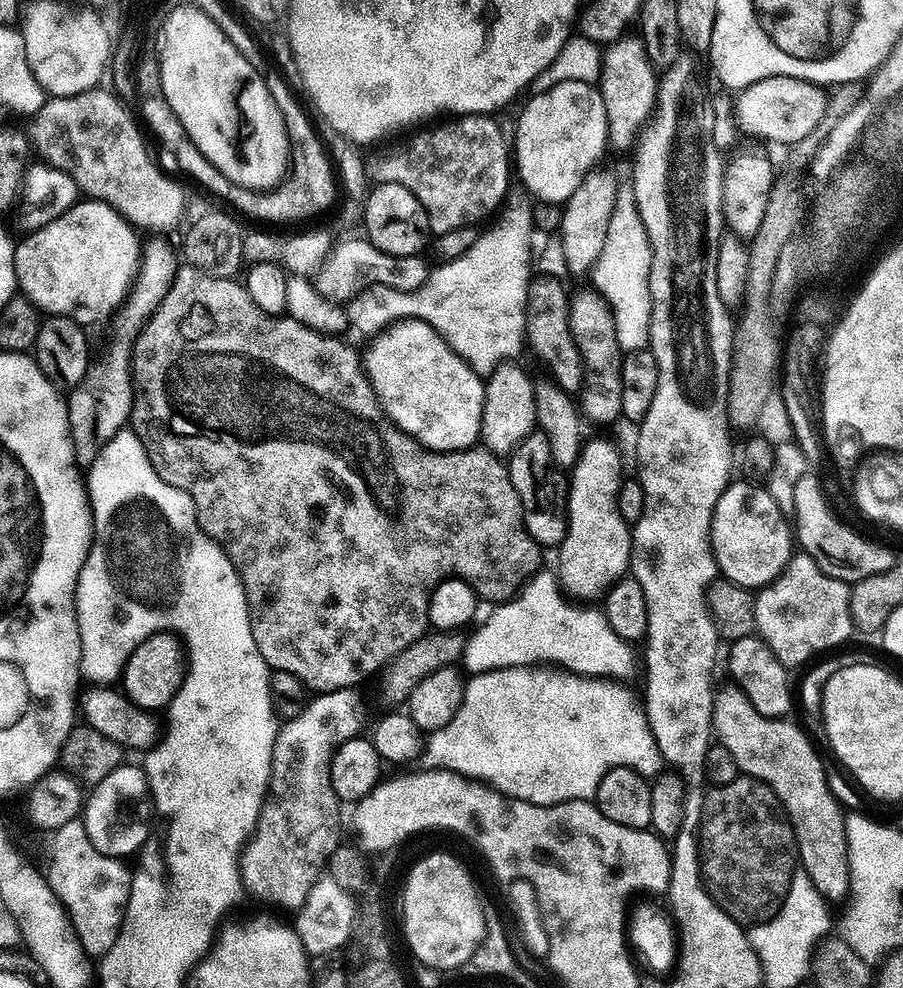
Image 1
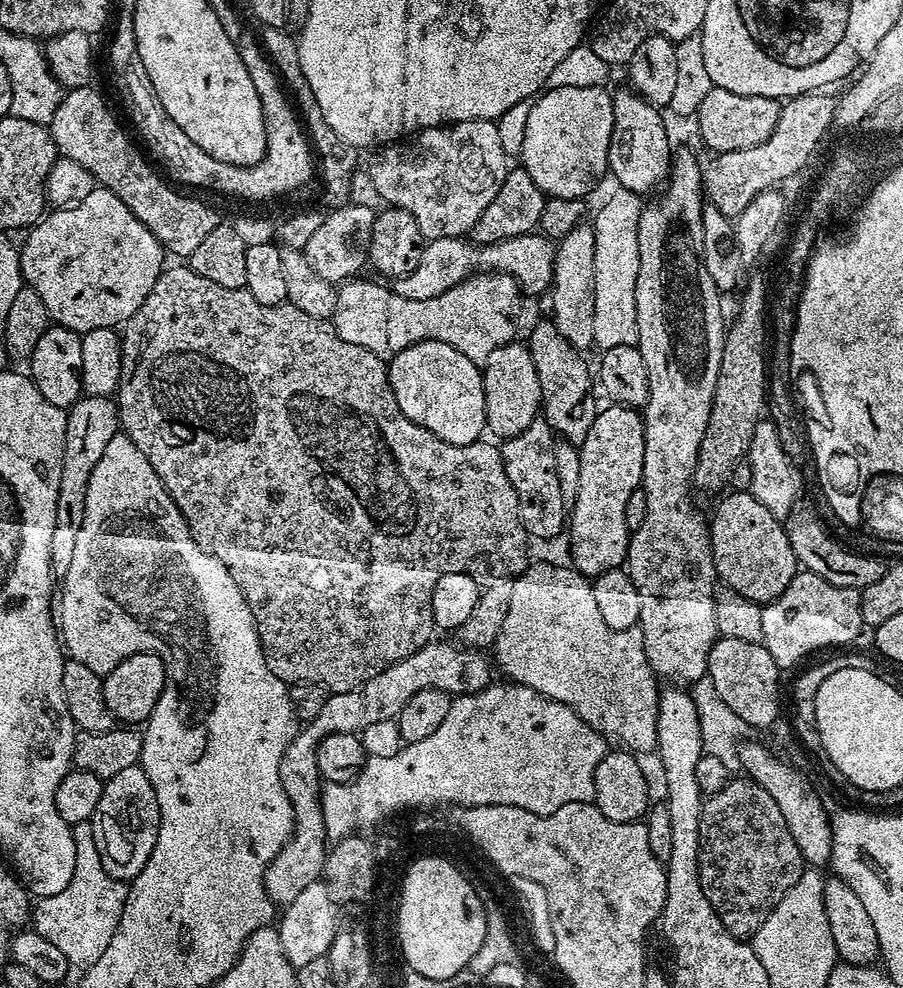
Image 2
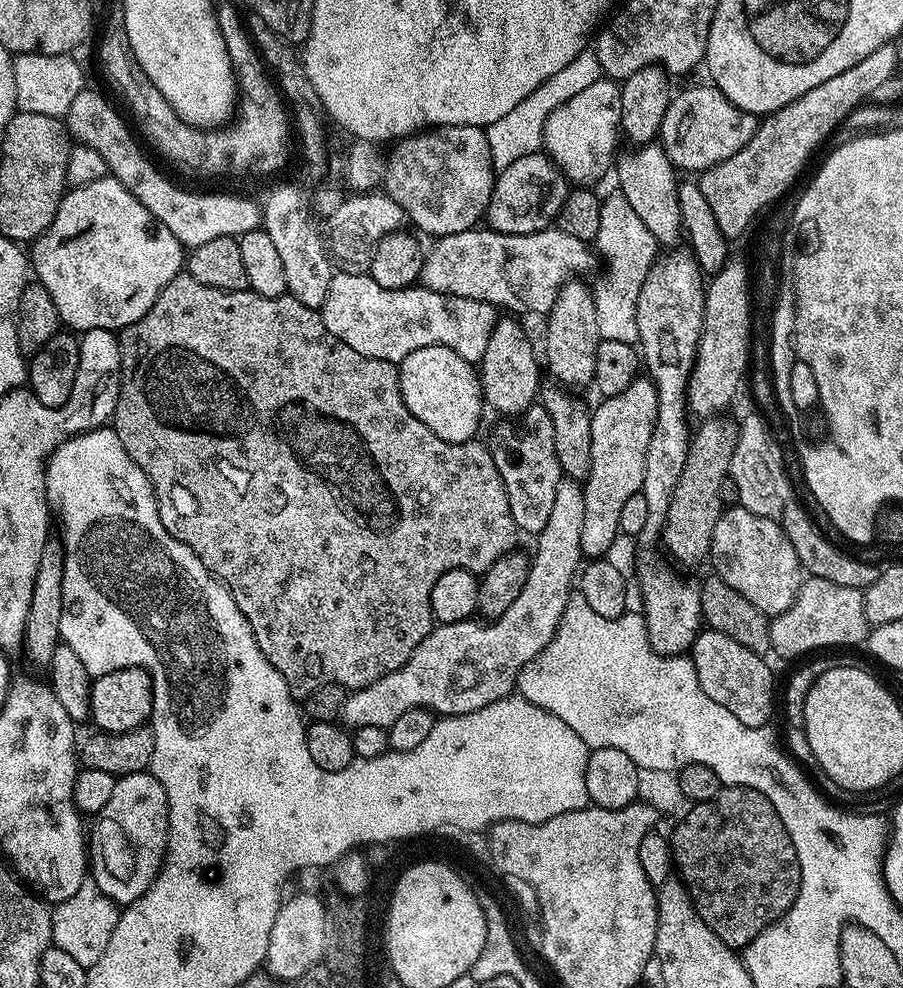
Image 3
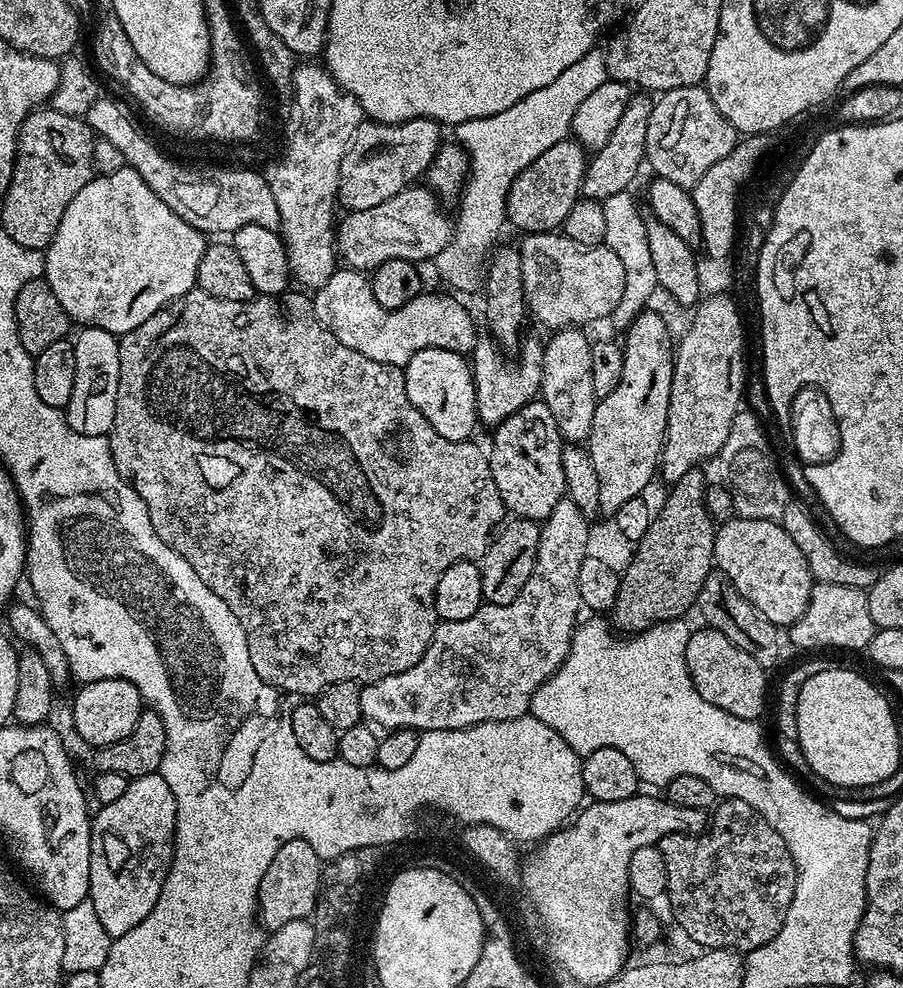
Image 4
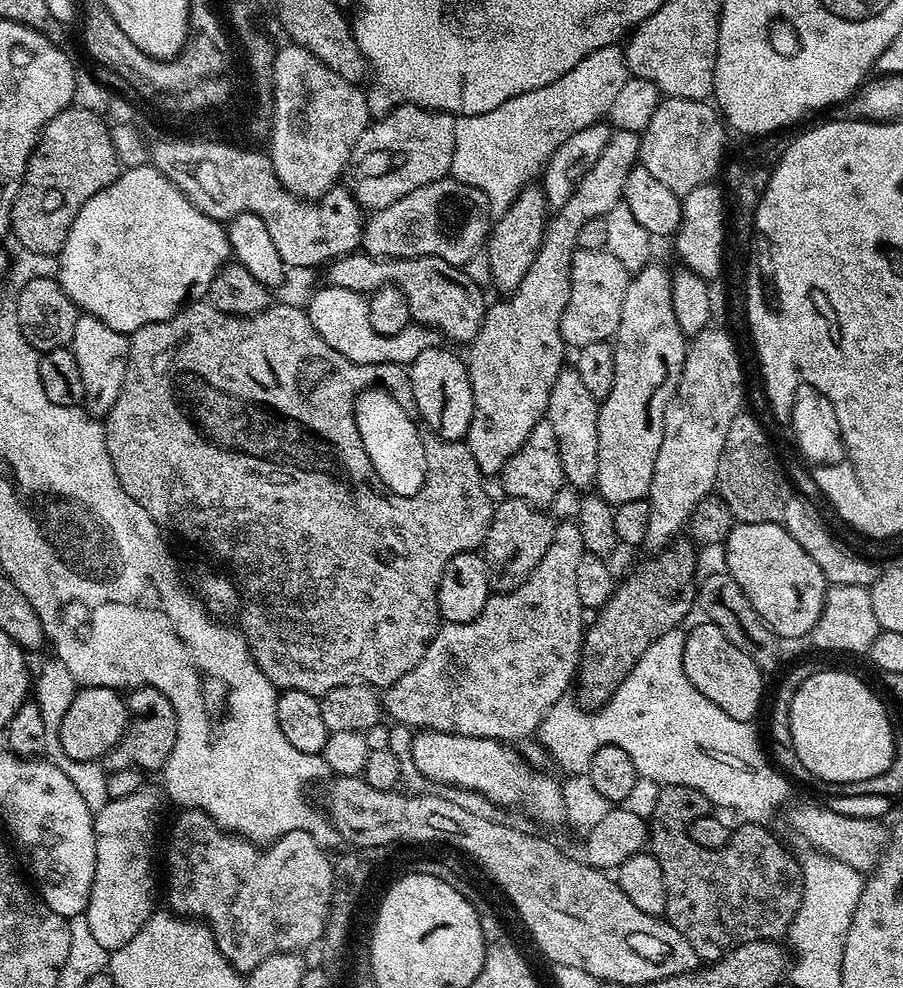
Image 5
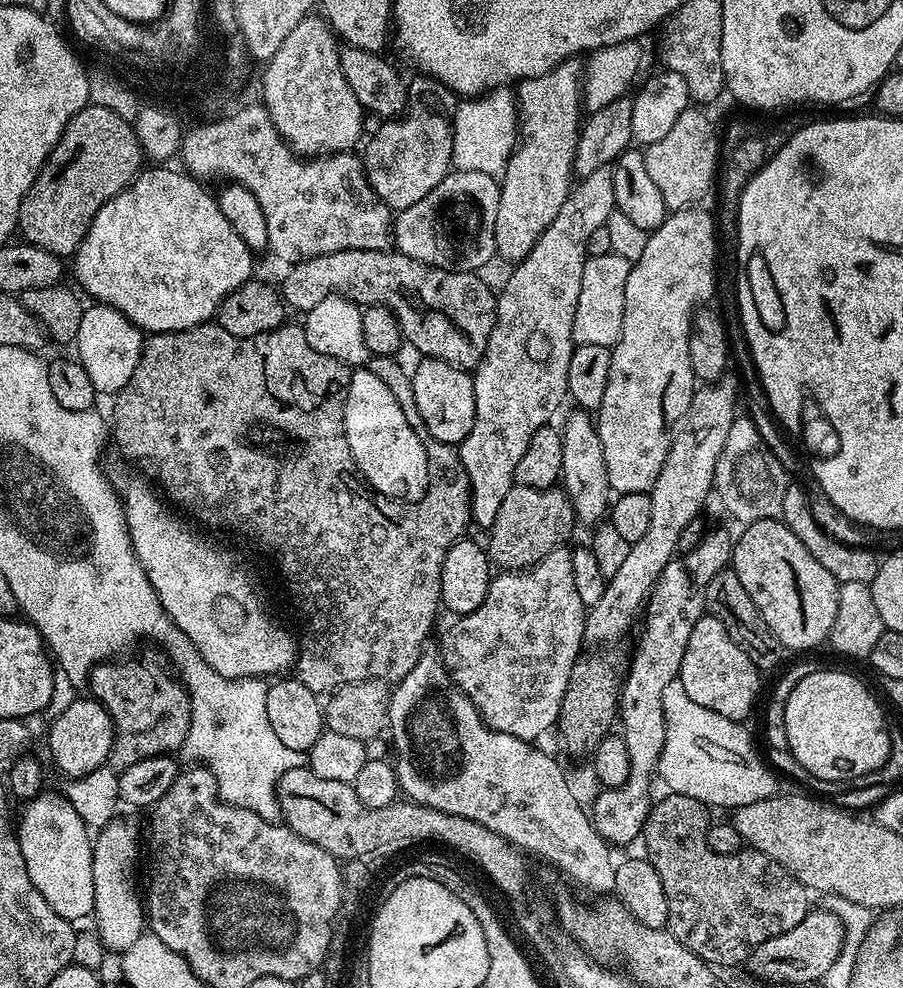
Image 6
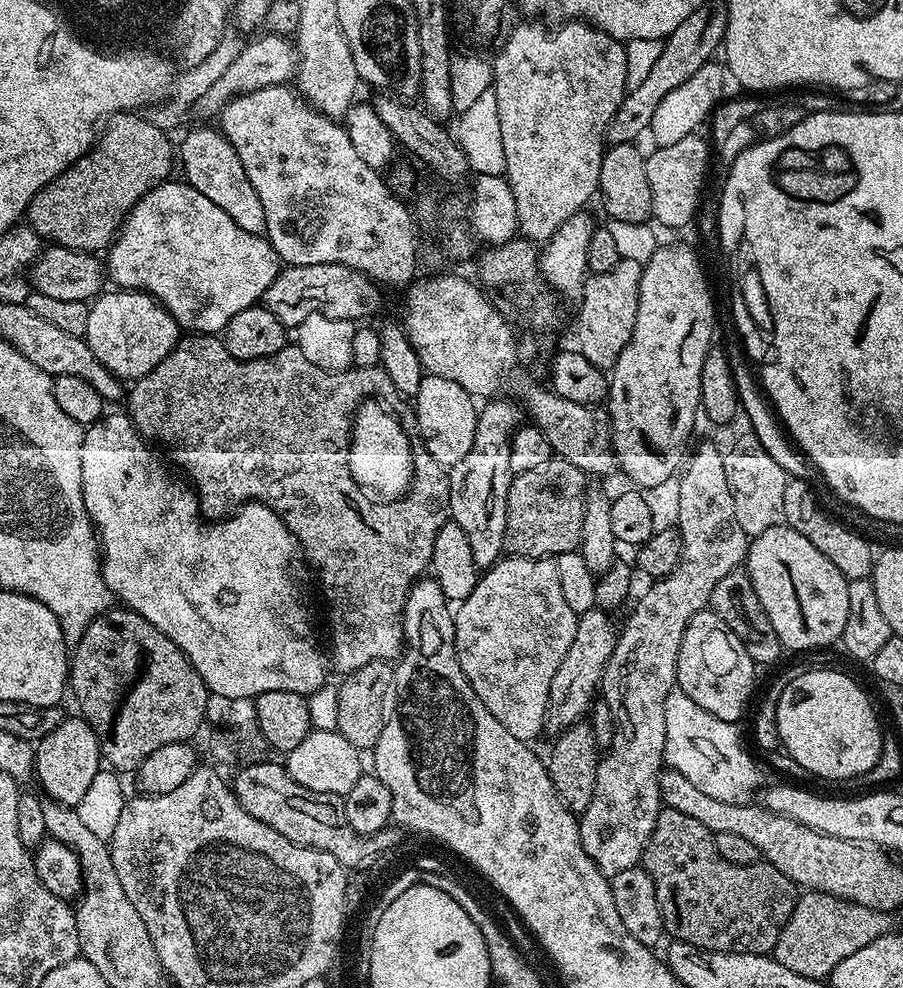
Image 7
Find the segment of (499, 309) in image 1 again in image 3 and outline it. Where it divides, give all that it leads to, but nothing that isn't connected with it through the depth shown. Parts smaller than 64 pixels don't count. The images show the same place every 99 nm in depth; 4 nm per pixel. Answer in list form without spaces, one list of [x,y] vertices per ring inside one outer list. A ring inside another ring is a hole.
[[[343,270],[333,275],[330,294],[318,311],[334,338],[366,358],[389,360],[395,365],[422,346],[446,346],[469,364],[479,365],[498,319],[497,309],[485,300],[443,296],[423,286],[386,290],[370,275]]]

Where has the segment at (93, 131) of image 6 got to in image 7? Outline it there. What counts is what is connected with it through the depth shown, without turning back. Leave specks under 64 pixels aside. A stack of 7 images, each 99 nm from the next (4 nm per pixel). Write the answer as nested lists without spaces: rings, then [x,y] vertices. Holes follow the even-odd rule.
[[[129,110],[127,112],[114,112],[111,116],[107,117],[106,125],[108,129],[99,133],[98,139],[89,148],[85,156],[82,156],[75,160],[70,167],[62,174],[58,174],[58,178],[54,178],[39,194],[32,199],[28,204],[28,210],[26,213],[27,223],[31,226],[37,234],[39,234],[41,241],[47,242],[52,246],[59,246],[61,248],[73,248],[79,252],[91,252],[93,254],[100,254],[105,251],[115,240],[117,232],[120,231],[128,212],[136,205],[142,197],[147,194],[152,188],[158,187],[159,184],[165,183],[173,175],[172,172],[172,160],[174,164],[174,144],[168,141],[168,136],[159,128],[156,124],[151,124],[146,117],[140,116],[139,111]]]

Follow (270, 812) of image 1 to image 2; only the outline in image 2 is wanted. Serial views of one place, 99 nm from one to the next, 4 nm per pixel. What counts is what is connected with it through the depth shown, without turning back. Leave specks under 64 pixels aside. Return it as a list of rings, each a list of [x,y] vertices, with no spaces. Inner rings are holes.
[[[429,642],[414,654],[402,658],[394,666],[382,670],[382,674],[374,674],[370,682],[358,686],[354,690],[333,692],[329,695],[326,706],[318,713],[318,718],[307,721],[297,731],[296,737],[286,746],[286,754],[282,754],[280,777],[284,792],[292,803],[292,834],[278,850],[276,857],[268,863],[264,875],[264,889],[273,905],[286,906],[306,890],[315,880],[321,879],[324,871],[324,859],[330,849],[328,831],[324,825],[324,806],[322,803],[322,777],[316,761],[316,747],[330,734],[366,730],[373,722],[395,720],[400,715],[402,706],[418,694],[418,690],[437,688],[453,697],[463,696],[469,692],[480,692],[488,687],[493,679],[493,665],[483,651],[465,648],[459,643],[436,644]]]

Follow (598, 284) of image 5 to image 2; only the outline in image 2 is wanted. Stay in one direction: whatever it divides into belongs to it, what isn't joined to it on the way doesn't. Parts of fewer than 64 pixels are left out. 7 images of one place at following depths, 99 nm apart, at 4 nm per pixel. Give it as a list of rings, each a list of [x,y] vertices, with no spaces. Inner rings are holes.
[[[541,234],[515,236],[497,244],[481,245],[473,244],[458,236],[438,238],[425,243],[424,253],[418,266],[414,266],[414,270],[407,276],[395,277],[391,281],[390,287],[402,298],[411,300],[438,298],[438,294],[446,294],[446,290],[458,286],[477,270],[483,269],[485,266],[495,266],[514,277],[520,286],[521,293],[547,293],[552,286],[555,261],[556,249],[553,241]]]

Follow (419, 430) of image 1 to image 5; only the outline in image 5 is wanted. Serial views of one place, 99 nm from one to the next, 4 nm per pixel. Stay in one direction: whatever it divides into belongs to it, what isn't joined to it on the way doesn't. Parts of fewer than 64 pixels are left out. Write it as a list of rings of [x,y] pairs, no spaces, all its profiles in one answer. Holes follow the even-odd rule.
[[[433,346],[422,350],[418,358],[410,365],[411,399],[415,401],[416,412],[421,416],[428,428],[444,440],[463,441],[468,434],[468,427],[472,425],[472,387],[468,381],[468,370],[463,359],[460,360],[452,352],[447,352],[441,346]]]

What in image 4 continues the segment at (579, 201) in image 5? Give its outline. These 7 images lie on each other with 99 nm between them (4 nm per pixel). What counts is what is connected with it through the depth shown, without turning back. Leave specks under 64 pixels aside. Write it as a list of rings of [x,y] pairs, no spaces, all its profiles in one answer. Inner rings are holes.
[[[636,94],[628,101],[626,110],[622,110],[622,118],[618,118],[618,126],[614,126],[610,138],[606,138],[606,146],[595,149],[596,156],[587,161],[584,170],[584,181],[581,193],[592,200],[603,202],[610,194],[629,191],[633,186],[632,179],[646,164],[646,129],[650,126],[650,114],[654,100],[648,94]],[[491,338],[477,339],[473,346],[470,367],[472,381],[476,387],[476,415],[481,425],[498,425],[510,418],[510,414],[537,399],[544,369],[544,344],[541,341],[525,339],[518,349],[519,356],[520,364],[504,364],[505,357]]]

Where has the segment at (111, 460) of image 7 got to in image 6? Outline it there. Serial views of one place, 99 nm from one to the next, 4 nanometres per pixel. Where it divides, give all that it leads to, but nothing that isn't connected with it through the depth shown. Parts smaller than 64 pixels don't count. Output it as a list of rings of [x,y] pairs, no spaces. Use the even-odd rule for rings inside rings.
[[[135,479],[126,481],[118,488],[124,505],[124,521],[128,527],[128,537],[132,540],[134,554],[150,586],[156,592],[164,613],[194,644],[204,661],[228,680],[272,678],[277,674],[287,673],[284,671],[287,668],[289,671],[295,665],[298,655],[298,646],[293,633],[291,636],[290,633],[283,632],[278,625],[272,624],[271,618],[264,613],[264,608],[260,605],[247,574],[236,565],[235,558],[226,549],[211,544],[206,537],[191,532],[175,516],[177,513],[155,491],[152,493],[144,486],[143,479]]]

